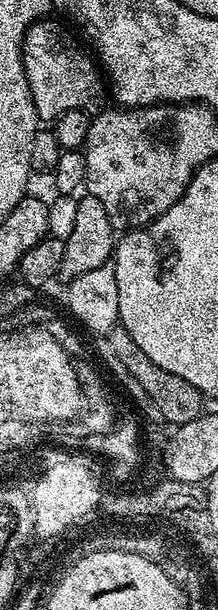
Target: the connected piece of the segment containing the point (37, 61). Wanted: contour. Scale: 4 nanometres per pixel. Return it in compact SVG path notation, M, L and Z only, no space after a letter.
M45 17L32 23L24 35L24 44L20 46L37 116L41 120L55 121L67 111L99 112L105 106L104 95L106 99L106 83L101 68L87 50L84 52L80 48L81 40L52 18Z

